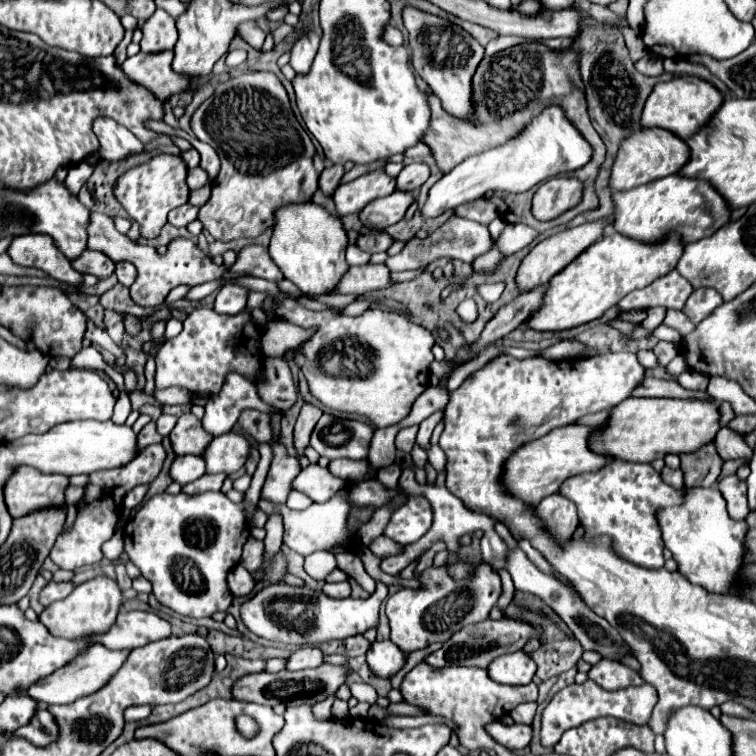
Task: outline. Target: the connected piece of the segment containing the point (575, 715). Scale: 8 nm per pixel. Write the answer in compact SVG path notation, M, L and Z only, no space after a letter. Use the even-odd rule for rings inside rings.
M586 680L584 684L572 684L566 686L564 690L560 690L552 702L544 708L542 712L542 728L540 728L540 744L544 748L554 748L554 744L560 740L562 732L566 732L568 728L580 726L588 720L600 718L600 716L614 716L618 720L630 722L630 724L646 724L650 720L652 708L656 706L656 688L652 688L650 684L644 686L628 686L622 690L614 690L608 692L604 688L600 688L594 680Z

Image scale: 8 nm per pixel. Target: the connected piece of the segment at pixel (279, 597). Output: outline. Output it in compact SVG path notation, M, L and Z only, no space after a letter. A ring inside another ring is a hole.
M280 582L264 586L250 600L246 600L240 608L240 616L246 628L260 638L294 644L294 646L314 646L316 642L344 640L348 636L362 634L368 628L376 628L378 608L386 596L388 596L388 586L384 582L376 582L376 592L366 600L328 598L320 590L312 590L308 586L296 588Z

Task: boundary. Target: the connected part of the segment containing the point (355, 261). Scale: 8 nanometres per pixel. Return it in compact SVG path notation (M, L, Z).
M348 244L346 248L346 260L350 266L358 266L358 264L368 264L370 260L370 254L368 252L362 252L360 248L356 248L354 244Z

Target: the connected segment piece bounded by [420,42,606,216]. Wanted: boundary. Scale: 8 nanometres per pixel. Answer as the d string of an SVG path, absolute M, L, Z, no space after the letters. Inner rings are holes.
M530 42L530 44L520 44L514 48L502 50L494 56L484 56L472 78L472 88L474 88L474 110L476 110L474 122L452 118L442 110L440 100L428 94L428 106L432 116L430 116L430 128L428 132L424 132L420 142L424 142L430 148L438 168L444 174L450 172L464 158L504 144L508 138L520 134L520 128L524 128L524 124L528 124L538 112L542 112L542 108L550 104L558 104L564 108L570 122L574 122L574 126L584 134L584 138L594 148L592 160L574 174L578 180L584 182L584 198L580 206L576 206L572 212L574 216L578 216L586 210L596 208L598 200L596 200L594 180L596 180L596 172L600 170L600 164L604 162L606 148L588 118L584 84L580 82L576 52L572 52L572 48L552 50L552 48L546 48L544 44Z

